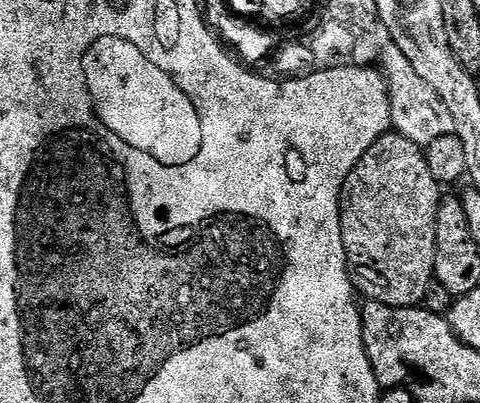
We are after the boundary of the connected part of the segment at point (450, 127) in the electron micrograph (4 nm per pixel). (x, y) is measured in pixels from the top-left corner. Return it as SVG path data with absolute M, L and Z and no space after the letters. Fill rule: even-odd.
M393 40L391 44L384 44L382 54L373 58L368 58L368 62L377 65L383 78L386 80L386 89L390 99L390 123L393 131L399 136L408 138L408 142L416 142L420 145L428 145L436 142L436 138L454 135L454 123L452 113L448 111L448 106L440 102L440 97L416 70L412 70L412 62L400 54L400 46L396 46Z

